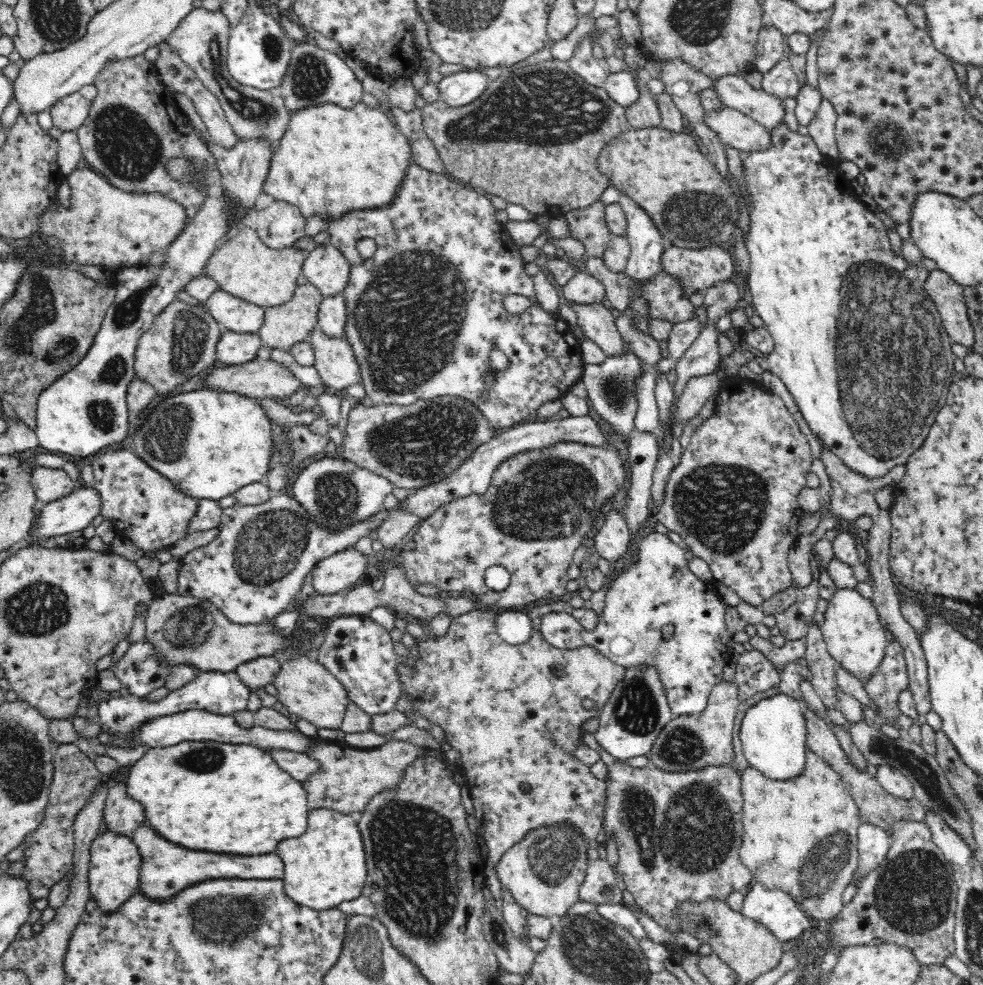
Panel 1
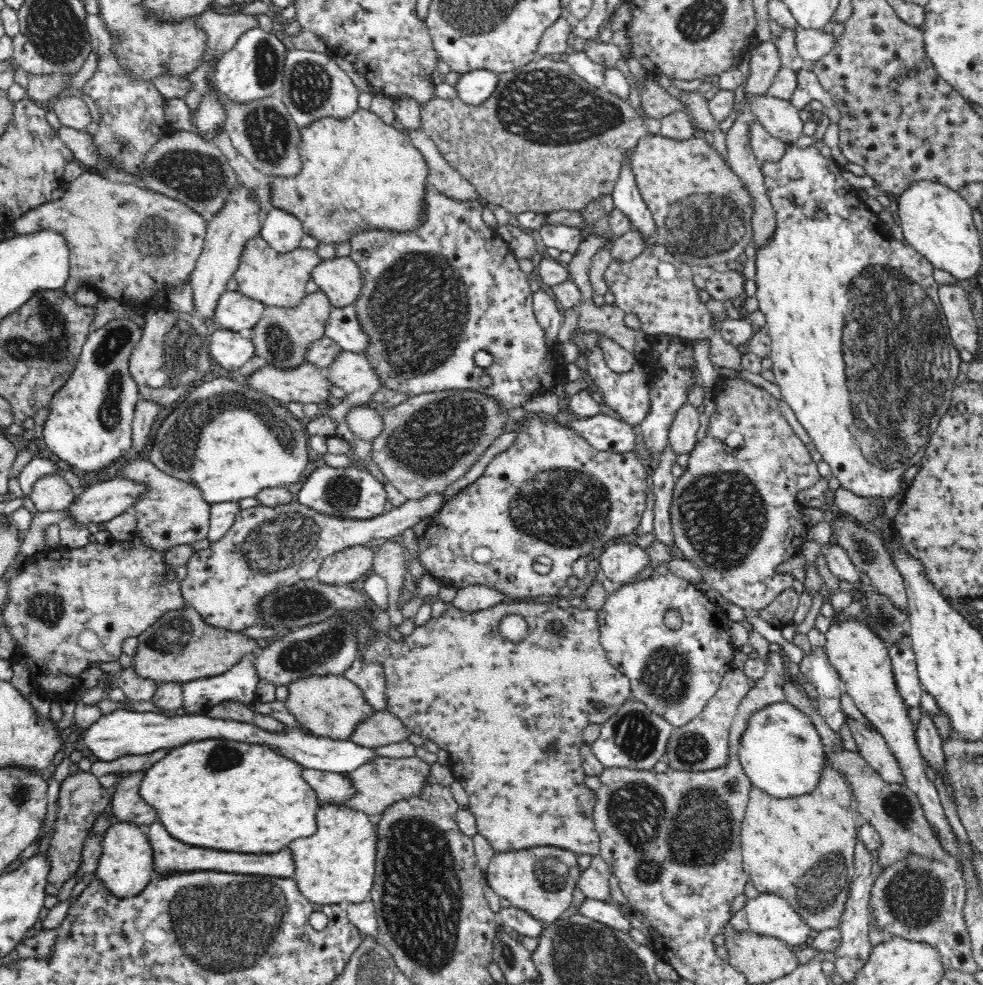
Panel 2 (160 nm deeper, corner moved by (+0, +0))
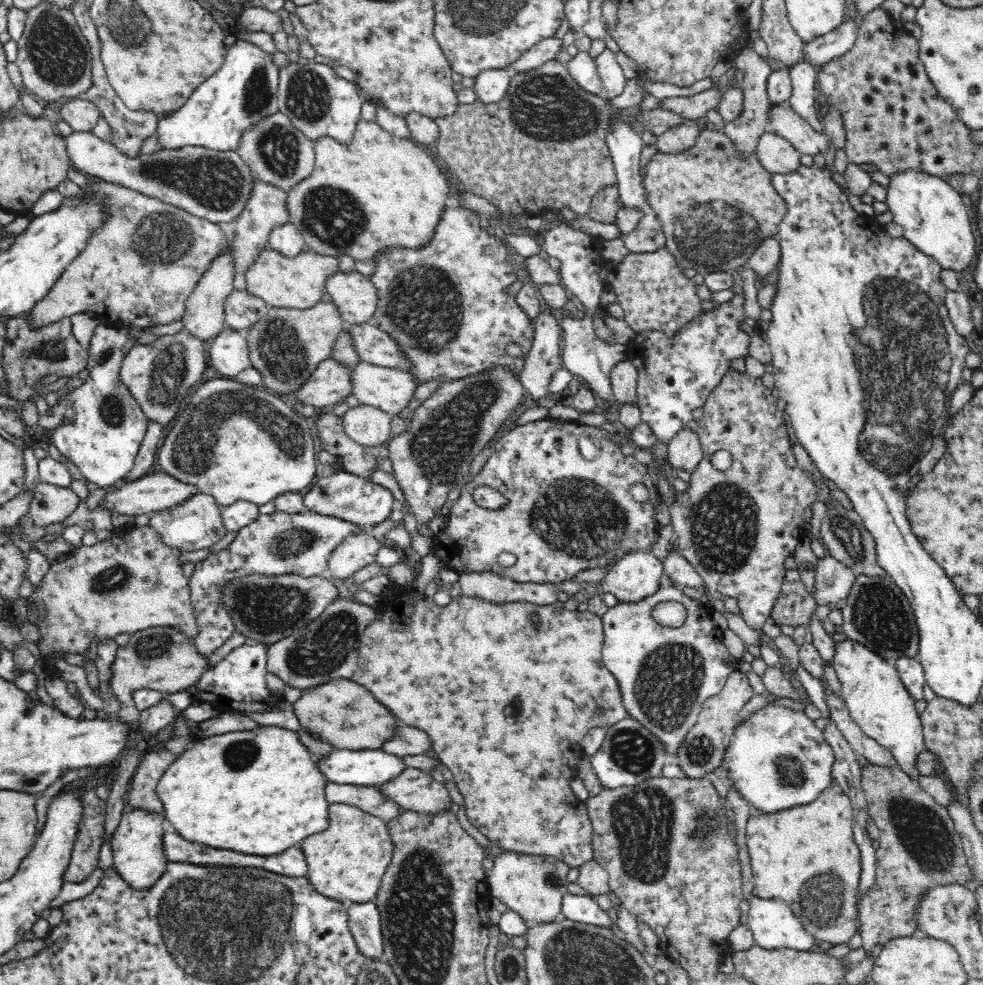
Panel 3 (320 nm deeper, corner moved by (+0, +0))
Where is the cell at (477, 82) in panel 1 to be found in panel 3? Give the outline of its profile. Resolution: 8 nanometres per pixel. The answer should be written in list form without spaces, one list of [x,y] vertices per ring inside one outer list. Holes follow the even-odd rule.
[[[507,69],[487,70],[476,78],[476,86],[473,90],[476,91],[480,103],[494,103],[506,98],[510,82],[512,82],[512,74],[508,74]]]

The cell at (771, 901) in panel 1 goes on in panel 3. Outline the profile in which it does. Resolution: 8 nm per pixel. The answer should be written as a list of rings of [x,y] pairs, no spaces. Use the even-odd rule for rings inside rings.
[[[753,896],[748,900],[749,913],[744,922],[752,931],[755,944],[764,950],[788,948],[793,951],[809,951],[814,944],[814,937],[806,931],[796,913],[787,901],[780,899],[763,899]]]

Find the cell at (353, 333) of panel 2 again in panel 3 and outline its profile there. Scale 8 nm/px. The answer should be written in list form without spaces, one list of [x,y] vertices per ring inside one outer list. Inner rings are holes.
[[[366,323],[347,326],[346,331],[351,331],[362,361],[386,368],[410,368],[411,362],[402,353],[398,341],[382,329]]]

